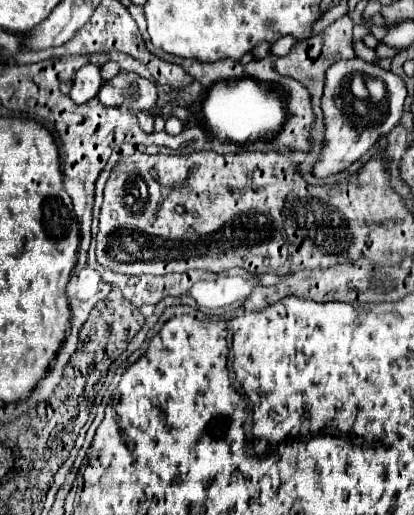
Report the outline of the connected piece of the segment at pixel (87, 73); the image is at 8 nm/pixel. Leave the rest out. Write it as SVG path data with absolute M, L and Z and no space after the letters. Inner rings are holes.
M86 64L76 72L76 76L72 80L70 98L76 104L86 104L88 100L92 100L98 94L102 84L104 84L104 80L100 76L100 66L98 64Z

